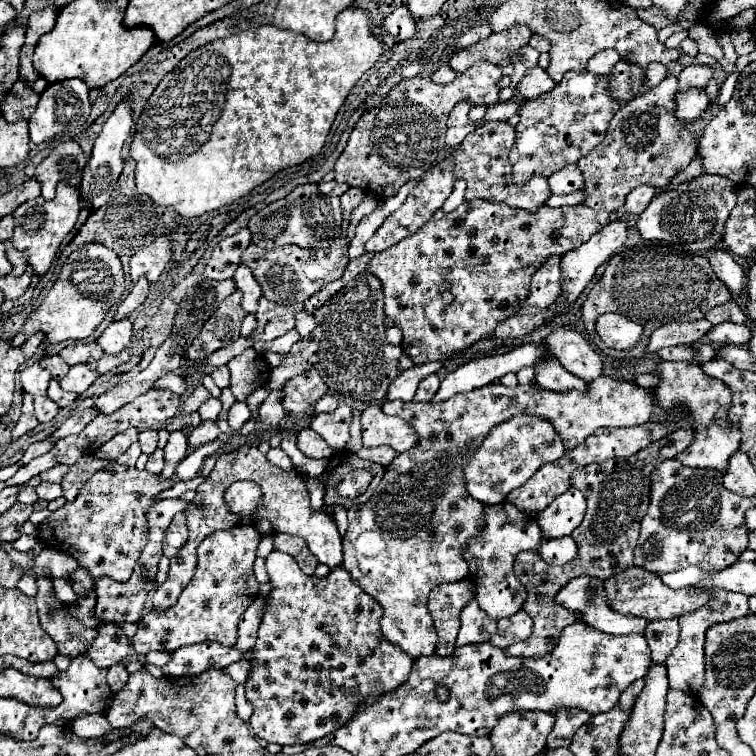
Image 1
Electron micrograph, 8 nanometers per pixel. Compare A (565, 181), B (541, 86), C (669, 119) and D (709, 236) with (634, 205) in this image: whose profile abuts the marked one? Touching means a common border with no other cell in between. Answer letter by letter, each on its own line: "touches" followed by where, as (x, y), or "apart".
A: apart
B: apart
C: touches (638, 186)
D: touches (647, 204)

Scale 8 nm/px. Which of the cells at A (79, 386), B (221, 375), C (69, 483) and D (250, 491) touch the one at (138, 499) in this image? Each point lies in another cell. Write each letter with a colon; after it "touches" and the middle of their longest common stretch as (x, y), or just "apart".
A: apart
B: apart
C: touches (86, 481)
D: apart

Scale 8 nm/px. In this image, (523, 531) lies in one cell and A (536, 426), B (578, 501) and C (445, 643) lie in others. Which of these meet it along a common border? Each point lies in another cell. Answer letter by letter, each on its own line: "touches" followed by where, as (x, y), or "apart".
A: touches (496, 503)
B: touches (548, 537)
C: touches (475, 589)

